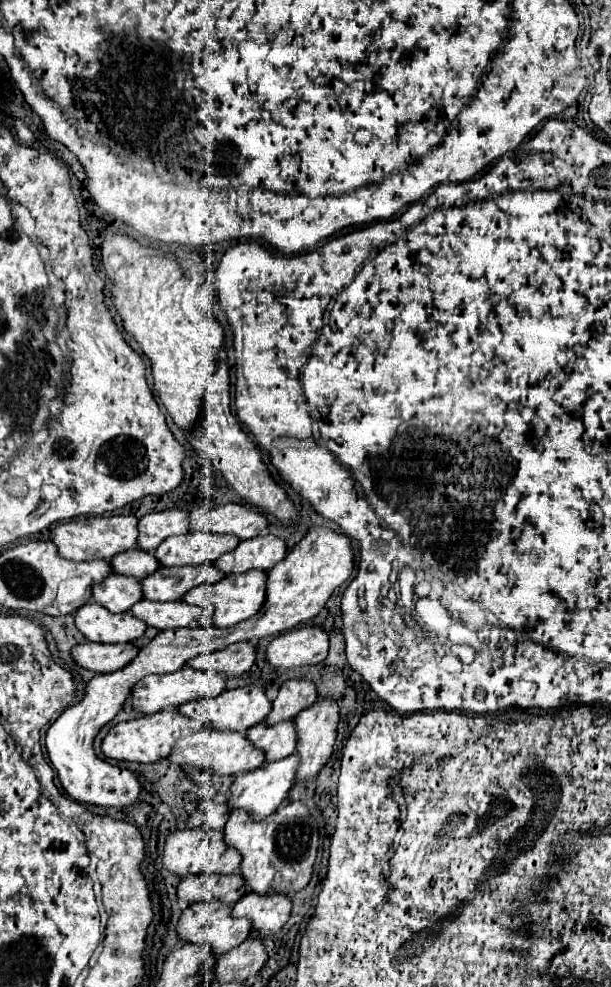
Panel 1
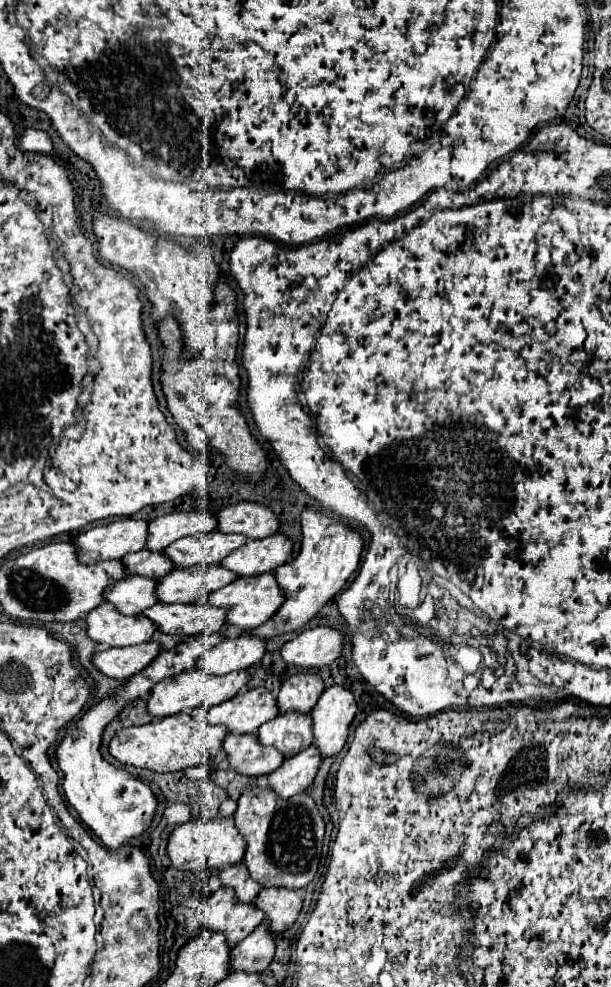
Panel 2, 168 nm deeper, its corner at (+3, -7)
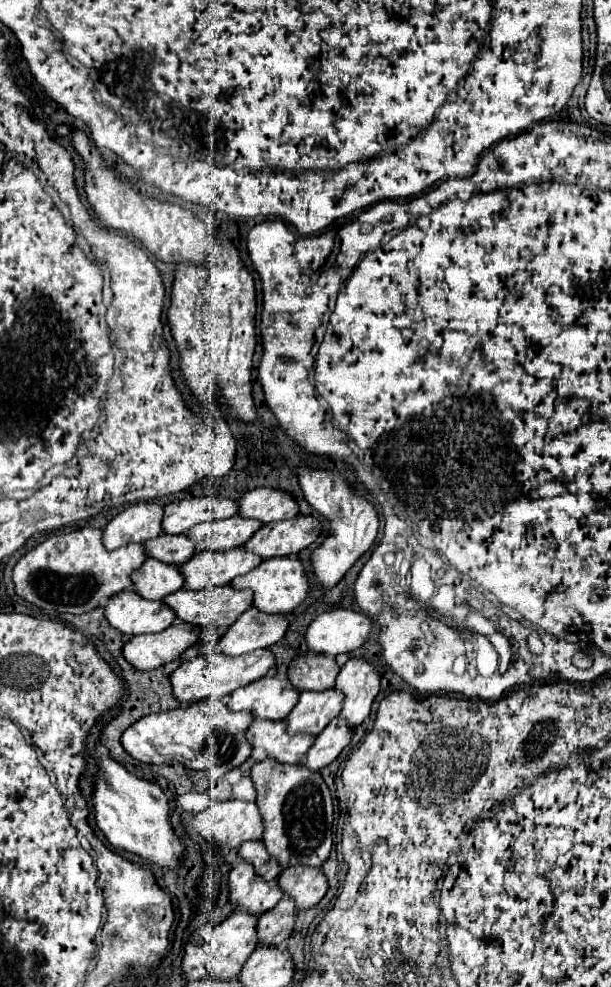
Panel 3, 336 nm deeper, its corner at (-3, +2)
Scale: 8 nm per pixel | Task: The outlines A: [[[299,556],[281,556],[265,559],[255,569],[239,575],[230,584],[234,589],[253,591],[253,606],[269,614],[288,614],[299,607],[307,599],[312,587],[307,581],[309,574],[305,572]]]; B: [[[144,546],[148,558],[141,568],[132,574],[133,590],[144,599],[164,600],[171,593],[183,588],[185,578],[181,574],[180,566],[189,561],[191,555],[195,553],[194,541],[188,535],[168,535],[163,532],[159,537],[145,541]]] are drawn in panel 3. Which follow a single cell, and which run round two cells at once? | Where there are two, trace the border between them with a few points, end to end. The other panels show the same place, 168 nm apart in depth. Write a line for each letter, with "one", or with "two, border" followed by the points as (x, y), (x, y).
A: one
B: two, border (148, 558), (152, 557), (179, 566)

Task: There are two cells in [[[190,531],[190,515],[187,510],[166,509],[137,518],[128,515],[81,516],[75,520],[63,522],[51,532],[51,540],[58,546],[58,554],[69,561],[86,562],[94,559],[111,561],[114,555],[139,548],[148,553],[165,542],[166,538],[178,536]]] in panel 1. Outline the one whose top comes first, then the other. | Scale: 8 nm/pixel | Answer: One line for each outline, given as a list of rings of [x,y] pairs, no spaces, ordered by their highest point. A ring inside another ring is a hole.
[[[166,509],[139,518],[137,548],[148,553],[165,542],[166,538],[190,531],[190,515],[187,510]]]
[[[128,515],[81,516],[63,522],[51,532],[51,540],[58,546],[58,554],[69,561],[86,562],[94,559],[111,561],[114,555],[137,548],[139,518]]]

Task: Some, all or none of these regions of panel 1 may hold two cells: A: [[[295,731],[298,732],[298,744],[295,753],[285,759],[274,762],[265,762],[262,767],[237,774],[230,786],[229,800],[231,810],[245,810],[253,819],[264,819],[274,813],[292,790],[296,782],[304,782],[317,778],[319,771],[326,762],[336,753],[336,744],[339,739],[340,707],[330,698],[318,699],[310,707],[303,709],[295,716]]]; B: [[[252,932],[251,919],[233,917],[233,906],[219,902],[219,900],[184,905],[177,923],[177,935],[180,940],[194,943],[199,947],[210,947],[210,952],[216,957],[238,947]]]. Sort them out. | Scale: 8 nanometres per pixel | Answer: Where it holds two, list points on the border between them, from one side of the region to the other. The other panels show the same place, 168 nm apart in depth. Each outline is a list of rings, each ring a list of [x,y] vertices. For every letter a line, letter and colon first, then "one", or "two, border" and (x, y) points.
A: two, border (294, 753), (298, 756), (295, 777), (297, 781)
B: one

